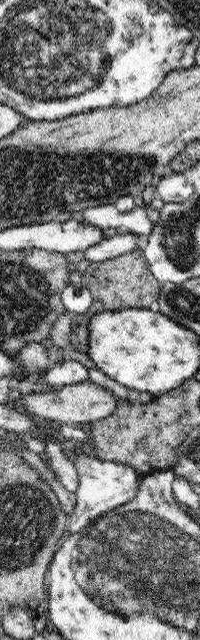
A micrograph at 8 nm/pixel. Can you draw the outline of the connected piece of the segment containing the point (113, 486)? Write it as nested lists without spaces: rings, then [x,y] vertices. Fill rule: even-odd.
[[[71,454],[69,458],[76,467],[80,486],[75,492],[76,508],[74,508],[74,514],[69,517],[66,534],[81,531],[86,525],[98,520],[100,514],[128,504],[128,502],[132,502],[136,498],[136,494],[140,490],[143,474],[136,471],[132,465],[118,463],[118,461],[104,461],[92,458],[88,454]]]

